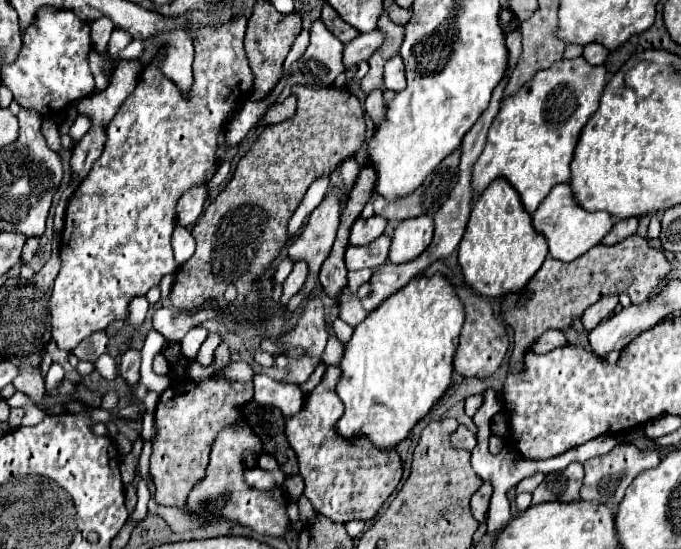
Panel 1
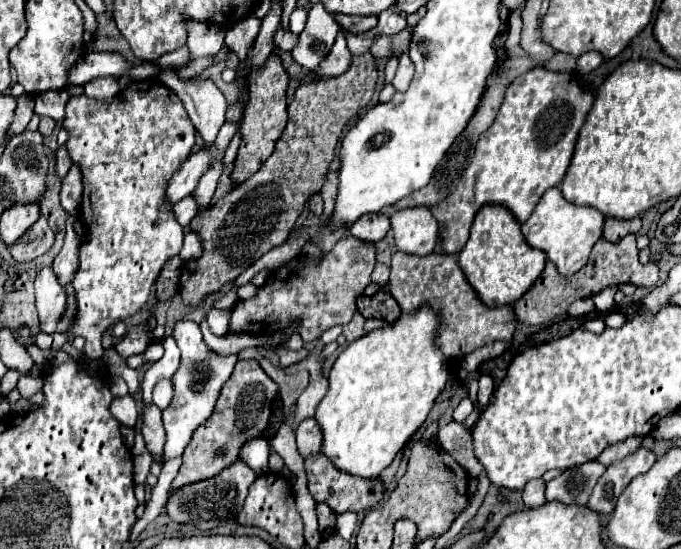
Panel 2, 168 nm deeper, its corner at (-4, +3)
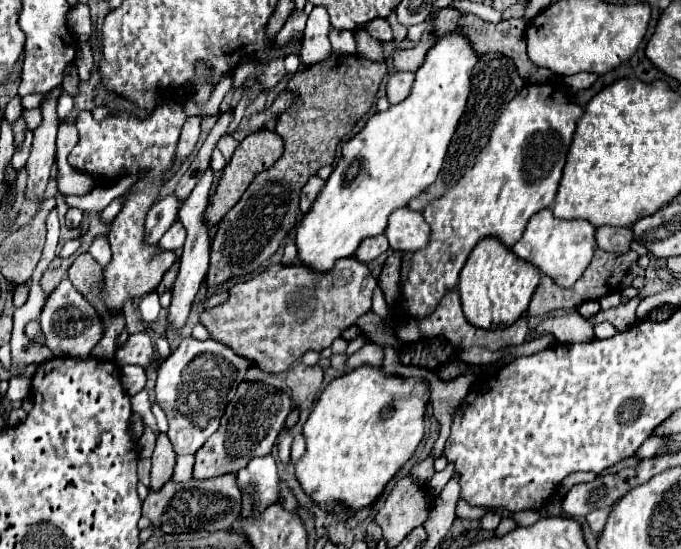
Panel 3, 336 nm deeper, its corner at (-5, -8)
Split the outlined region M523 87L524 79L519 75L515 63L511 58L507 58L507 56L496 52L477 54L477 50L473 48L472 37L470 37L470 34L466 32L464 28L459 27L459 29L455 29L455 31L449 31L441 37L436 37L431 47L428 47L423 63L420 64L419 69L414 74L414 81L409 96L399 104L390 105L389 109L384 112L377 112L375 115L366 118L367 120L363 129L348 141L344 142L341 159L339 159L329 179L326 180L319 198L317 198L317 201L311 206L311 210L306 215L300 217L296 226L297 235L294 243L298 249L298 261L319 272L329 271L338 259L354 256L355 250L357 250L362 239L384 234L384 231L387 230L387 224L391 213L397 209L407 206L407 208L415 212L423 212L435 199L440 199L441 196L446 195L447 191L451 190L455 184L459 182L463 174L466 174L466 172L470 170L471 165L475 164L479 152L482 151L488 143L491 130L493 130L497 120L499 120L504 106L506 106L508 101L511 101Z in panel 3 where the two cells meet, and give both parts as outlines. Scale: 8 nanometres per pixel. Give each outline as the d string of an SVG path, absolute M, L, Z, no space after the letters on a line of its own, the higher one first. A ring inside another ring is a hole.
M462 27L455 29L455 31L449 31L445 33L445 35L436 37L436 39L433 40L431 47L428 47L428 51L424 56L423 63L420 64L419 69L414 74L414 81L409 96L399 104L390 105L389 109L384 112L377 112L375 115L366 118L367 120L363 129L348 141L344 142L341 159L339 159L329 179L326 180L319 198L317 198L317 201L311 206L311 210L306 215L300 217L296 226L297 235L294 243L298 249L298 261L319 272L331 270L335 261L338 261L338 259L354 256L355 250L357 250L362 239L384 234L384 231L387 230L387 224L391 213L399 208L406 207L411 199L423 194L423 191L426 191L427 187L430 187L430 185L437 180L437 176L443 167L447 150L451 144L451 139L454 138L455 130L459 126L459 120L462 120L463 113L466 111L467 100L470 98L472 89L472 73L475 65L479 62L479 57L480 54L477 54L477 50L473 48L472 37L470 37L470 34Z
M491 52L480 54L479 62L475 65L472 73L472 89L470 98L467 100L467 108L463 113L462 120L455 130L454 138L447 150L441 172L437 180L430 187L427 187L423 194L411 199L407 208L415 212L423 212L427 206L435 199L440 199L459 182L463 174L470 170L471 165L475 164L479 152L488 143L491 130L493 130L499 116L504 110L504 106L517 95L524 87L524 79L519 75L515 63L507 56Z

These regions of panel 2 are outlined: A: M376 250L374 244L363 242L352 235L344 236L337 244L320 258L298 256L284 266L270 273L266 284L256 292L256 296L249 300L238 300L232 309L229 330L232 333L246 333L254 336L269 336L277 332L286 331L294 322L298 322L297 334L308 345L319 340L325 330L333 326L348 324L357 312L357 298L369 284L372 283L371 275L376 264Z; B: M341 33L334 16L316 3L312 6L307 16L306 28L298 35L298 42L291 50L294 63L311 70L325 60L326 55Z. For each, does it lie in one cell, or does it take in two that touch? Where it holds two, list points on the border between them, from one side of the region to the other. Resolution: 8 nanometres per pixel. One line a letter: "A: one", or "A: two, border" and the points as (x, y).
A: one
B: one

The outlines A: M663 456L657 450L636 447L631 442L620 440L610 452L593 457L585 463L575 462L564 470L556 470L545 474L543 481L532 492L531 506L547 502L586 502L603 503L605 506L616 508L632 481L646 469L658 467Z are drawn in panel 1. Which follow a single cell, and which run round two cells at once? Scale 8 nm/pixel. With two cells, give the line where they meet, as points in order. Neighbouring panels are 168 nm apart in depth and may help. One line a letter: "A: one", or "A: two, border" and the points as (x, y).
A: two, border (583, 463), (584, 474), (578, 489), (580, 499)

